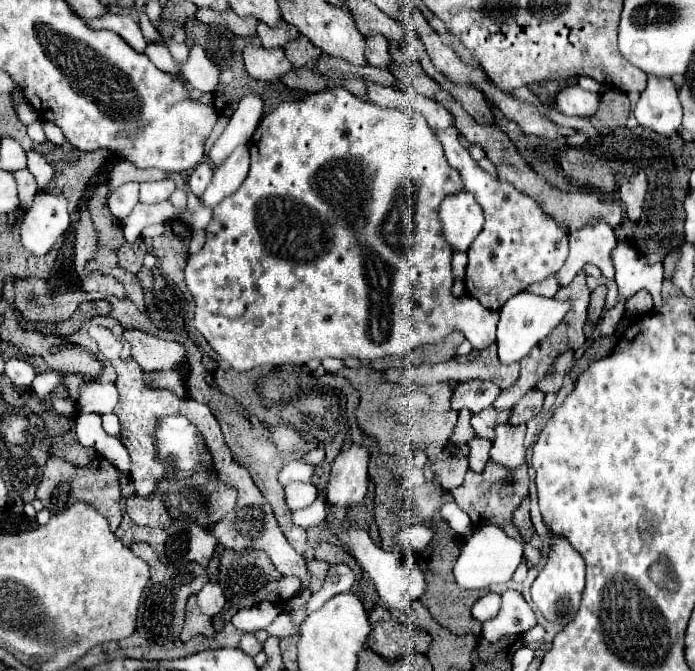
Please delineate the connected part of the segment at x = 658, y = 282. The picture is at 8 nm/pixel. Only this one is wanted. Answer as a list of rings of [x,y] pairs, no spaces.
[[[618,244],[614,250],[614,266],[616,266],[616,284],[620,298],[626,302],[630,296],[634,296],[638,290],[648,290],[654,296],[654,308],[660,308],[662,304],[662,280],[664,270],[662,264],[646,264],[644,258],[638,254],[636,248]]]

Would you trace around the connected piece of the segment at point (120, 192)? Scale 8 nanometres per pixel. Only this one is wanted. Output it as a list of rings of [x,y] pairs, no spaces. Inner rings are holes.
[[[124,184],[110,192],[108,208],[116,218],[124,218],[138,204],[138,184]]]

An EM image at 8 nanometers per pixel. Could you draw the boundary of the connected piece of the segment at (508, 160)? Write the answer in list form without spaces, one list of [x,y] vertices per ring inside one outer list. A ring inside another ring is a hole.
[[[440,90],[436,94],[436,100],[456,116],[456,128],[458,132],[470,142],[470,144],[478,144],[484,148],[486,156],[490,162],[496,164],[498,168],[498,178],[500,180],[506,180],[506,182],[512,182],[520,192],[528,194],[530,198],[534,198],[542,210],[554,218],[558,218],[558,222],[562,224],[560,228],[566,230],[566,232],[576,232],[580,230],[582,226],[586,226],[588,222],[592,220],[604,220],[608,226],[612,226],[614,230],[622,226],[622,208],[614,202],[604,202],[604,200],[598,200],[598,194],[592,194],[592,192],[562,192],[562,190],[556,190],[554,186],[550,186],[548,182],[544,182],[538,174],[534,174],[528,164],[524,162],[524,158],[518,154],[516,146],[510,142],[510,138],[498,128],[498,126],[482,126],[482,124],[476,124],[476,120],[460,106],[460,102],[456,102],[446,90]]]

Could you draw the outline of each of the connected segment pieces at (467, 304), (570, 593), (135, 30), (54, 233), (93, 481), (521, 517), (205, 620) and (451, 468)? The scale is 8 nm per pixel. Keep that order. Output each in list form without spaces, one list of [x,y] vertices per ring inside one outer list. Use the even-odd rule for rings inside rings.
[[[332,88],[318,94],[308,94],[302,100],[278,104],[268,116],[262,118],[248,146],[250,146],[252,158],[250,158],[250,172],[246,180],[232,196],[224,198],[224,202],[216,206],[214,216],[206,228],[206,244],[198,254],[188,256],[188,262],[184,268],[186,284],[196,304],[194,326],[208,340],[208,344],[220,354],[220,358],[226,360],[234,370],[248,372],[256,366],[280,366],[280,364],[304,366],[314,358],[346,360],[352,356],[360,360],[376,360],[384,356],[404,356],[418,346],[440,342],[452,330],[460,330],[474,348],[486,348],[496,340],[498,312],[484,308],[480,302],[476,302],[476,298],[468,296],[466,300],[458,300],[450,292],[452,290],[452,266],[450,266],[452,250],[448,250],[448,244],[444,242],[444,238],[440,238],[438,206],[446,194],[460,192],[462,182],[460,182],[460,174],[448,164],[440,140],[436,138],[434,130],[428,126],[422,114],[416,114],[416,112],[406,114],[402,110],[380,108],[368,100],[356,98],[352,92],[344,88]],[[336,196],[340,196],[342,202],[336,200]],[[346,200],[350,200],[350,210],[344,206],[336,210],[336,204],[344,204]],[[354,208],[360,210],[358,216],[352,214]],[[288,236],[296,238],[292,240],[294,246],[292,244],[288,246]]]
[[[558,536],[554,538],[554,548],[550,552],[550,558],[546,562],[546,566],[542,568],[542,572],[538,574],[538,578],[532,584],[532,602],[538,606],[538,610],[542,612],[542,616],[550,622],[560,622],[566,624],[570,622],[576,612],[578,612],[578,604],[580,604],[580,596],[584,590],[584,560],[582,556],[564,540]]]
[[[110,10],[98,18],[88,20],[88,26],[92,30],[112,30],[116,32],[128,46],[132,46],[136,52],[144,52],[146,48],[146,40],[142,36],[142,30],[138,26],[138,22],[132,16],[124,16],[124,14],[112,14]]]
[[[38,194],[20,224],[22,248],[34,256],[46,256],[56,240],[68,230],[66,200],[54,194]]]
[[[50,456],[44,468],[44,476],[42,482],[38,484],[36,490],[36,498],[44,504],[44,508],[48,508],[52,514],[62,512],[64,508],[68,508],[74,502],[86,502],[92,508],[96,508],[112,526],[112,530],[116,530],[122,522],[122,508],[120,508],[120,486],[118,486],[118,472],[116,468],[106,460],[106,458],[96,458],[90,466],[78,468],[62,458]]]
[[[526,498],[524,502],[522,502],[522,506],[516,510],[516,514],[514,514],[514,518],[512,518],[512,522],[514,522],[514,526],[520,530],[520,534],[522,534],[522,538],[526,540],[526,542],[530,542],[530,538],[532,538],[532,534],[534,534],[534,526],[532,526],[532,522],[530,522],[530,512],[528,512],[528,504],[530,504],[530,500]]]
[[[196,596],[188,598],[186,604],[186,624],[182,630],[182,640],[188,642],[192,636],[214,636],[214,628],[212,628],[212,618],[208,618],[206,614],[200,612],[198,604],[196,604]]]
[[[452,456],[452,458],[432,464],[432,470],[438,476],[442,488],[452,490],[452,488],[460,486],[464,474],[468,472],[468,458],[466,456]]]

